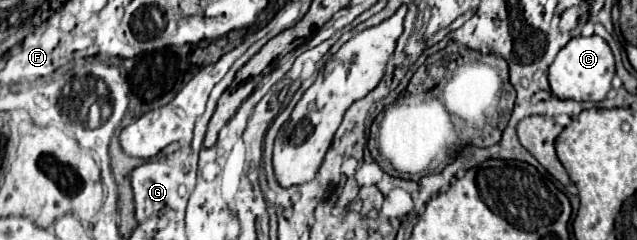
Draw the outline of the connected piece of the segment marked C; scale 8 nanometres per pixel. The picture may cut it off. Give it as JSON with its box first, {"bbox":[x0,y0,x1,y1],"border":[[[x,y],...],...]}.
{"bbox":[550,37,616,101],"border":[[[574,37],[570,39],[560,53],[556,55],[554,63],[550,65],[550,87],[554,95],[560,99],[578,99],[578,101],[604,101],[612,89],[612,77],[616,75],[614,69],[614,55],[608,43],[598,37]]]}

